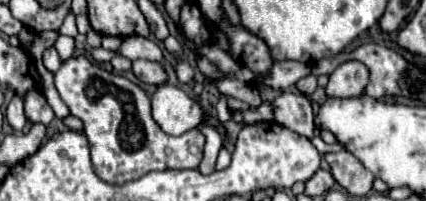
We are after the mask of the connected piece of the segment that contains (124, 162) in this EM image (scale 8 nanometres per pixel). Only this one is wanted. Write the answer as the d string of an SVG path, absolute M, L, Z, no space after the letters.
M71 57L63 61L61 69L55 73L55 89L59 91L59 97L69 107L71 115L79 117L83 121L83 133L89 139L91 149L91 163L93 171L111 185L123 185L129 181L135 181L143 177L149 171L163 171L163 169L197 169L203 159L203 145L205 137L199 129L191 129L179 137L167 135L151 117L151 99L149 95L133 81L129 81L123 75L115 75L99 67L97 63L89 61L87 57Z

